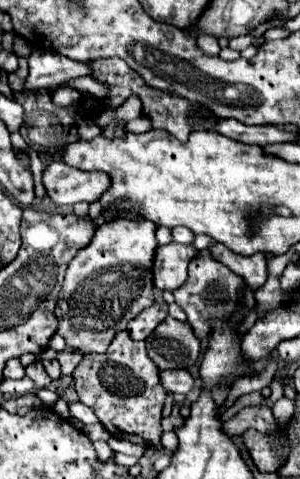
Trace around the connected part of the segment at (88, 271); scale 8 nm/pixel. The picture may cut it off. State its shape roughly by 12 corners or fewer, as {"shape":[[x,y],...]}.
{"shape":[[114,220],[68,264],[54,314],[106,352],[154,304],[154,224]]}

